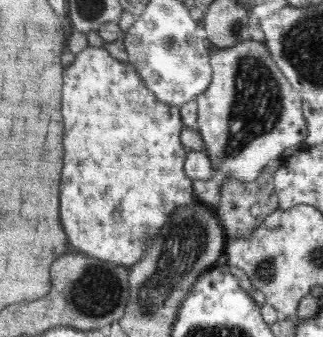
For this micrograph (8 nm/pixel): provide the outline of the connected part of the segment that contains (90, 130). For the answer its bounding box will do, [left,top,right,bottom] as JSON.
[61,47,194,267]

